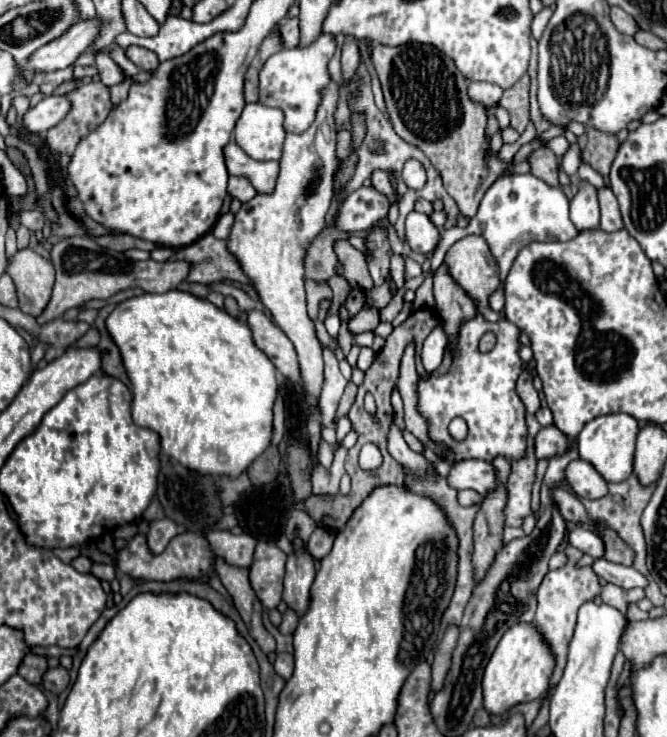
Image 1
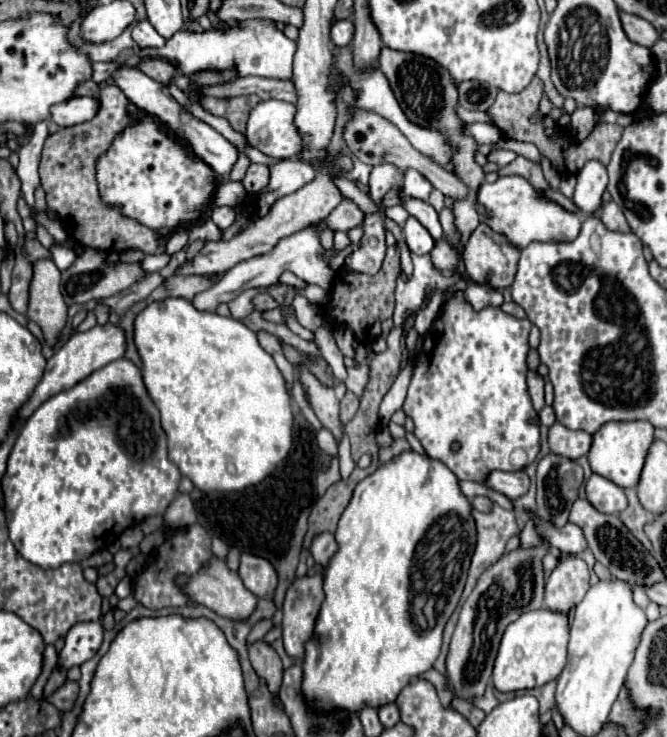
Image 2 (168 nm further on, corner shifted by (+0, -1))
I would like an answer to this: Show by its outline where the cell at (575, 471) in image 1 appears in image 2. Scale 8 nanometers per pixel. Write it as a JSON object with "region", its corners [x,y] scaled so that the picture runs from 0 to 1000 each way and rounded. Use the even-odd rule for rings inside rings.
{"region":[[[888,645],[882,650],[879,674],[900,696],[927,699],[942,688],[942,674],[939,674],[936,664],[900,645]]]}

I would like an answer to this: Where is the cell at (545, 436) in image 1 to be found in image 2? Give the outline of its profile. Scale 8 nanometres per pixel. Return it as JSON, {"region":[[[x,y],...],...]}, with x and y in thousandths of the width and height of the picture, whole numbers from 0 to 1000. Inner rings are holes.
{"region":[[[831,574],[822,588],[822,601],[825,601],[828,615],[867,623],[867,620],[882,617],[888,607],[888,590],[879,585],[858,585],[846,579],[843,574]]]}

